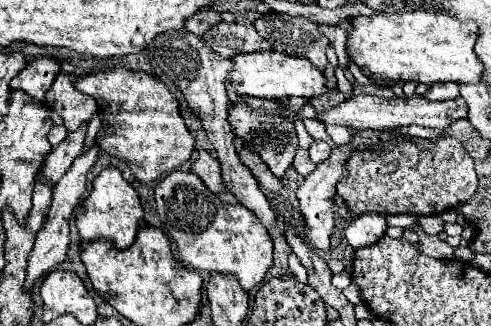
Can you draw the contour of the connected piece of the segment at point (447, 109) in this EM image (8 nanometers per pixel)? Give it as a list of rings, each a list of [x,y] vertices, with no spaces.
[[[352,95],[350,99],[338,103],[336,107],[330,107],[328,111],[316,111],[316,119],[330,125],[346,125],[354,129],[392,129],[392,127],[404,127],[404,125],[422,125],[422,127],[434,127],[444,131],[446,125],[464,119],[468,113],[466,101],[462,97],[450,99],[450,101],[428,101],[424,97],[410,97],[410,99],[382,99],[374,95]]]

